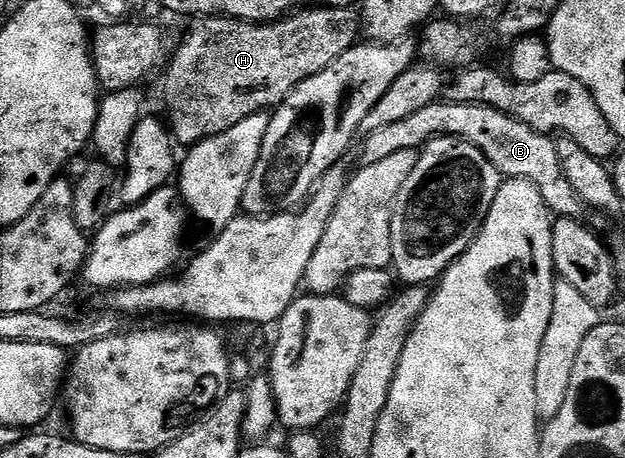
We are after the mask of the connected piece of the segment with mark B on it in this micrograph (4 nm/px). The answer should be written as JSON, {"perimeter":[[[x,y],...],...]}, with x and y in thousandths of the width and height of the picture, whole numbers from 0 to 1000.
{"perimeter":[[[702,221],[678,229],[678,238],[666,238],[666,247],[645,255],[642,264],[614,273],[614,282],[602,282],[602,290],[584,297],[578,306],[579,332],[571,354],[581,365],[603,360],[606,352],[627,343],[627,334],[640,334],[640,325],[669,330],[704,295],[749,308],[768,325],[768,334],[774,334],[774,343],[781,343],[781,352],[787,352],[787,360],[794,360],[794,369],[810,391],[843,391],[846,400],[854,400],[864,430],[870,430],[874,454],[888,472],[917,478],[933,467],[931,437],[915,413],[909,386],[902,386],[899,347],[890,334],[888,306],[838,273],[838,264],[821,260],[800,238],[787,238],[773,225]]]}

